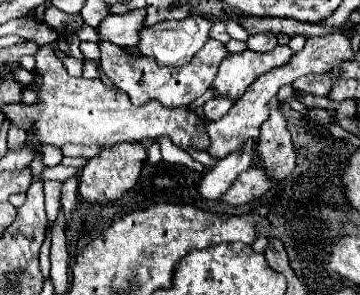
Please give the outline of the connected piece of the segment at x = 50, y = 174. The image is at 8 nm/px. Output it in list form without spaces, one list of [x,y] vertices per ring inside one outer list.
[[[59,164],[59,166],[53,166],[53,168],[45,168],[41,178],[43,180],[61,180],[61,182],[65,182],[69,176],[73,176],[77,172],[79,172],[77,168],[65,168],[65,166]]]

